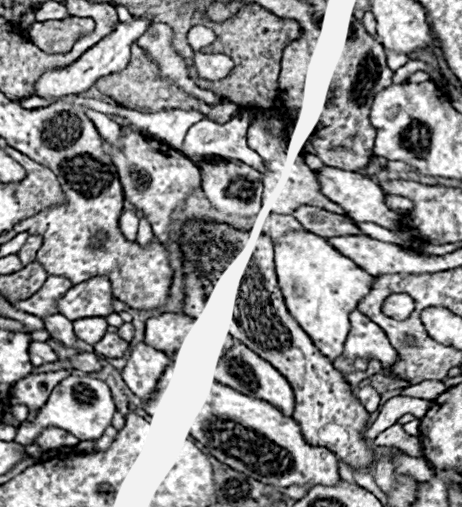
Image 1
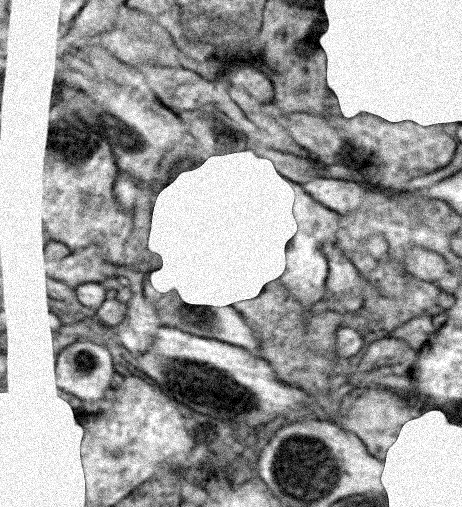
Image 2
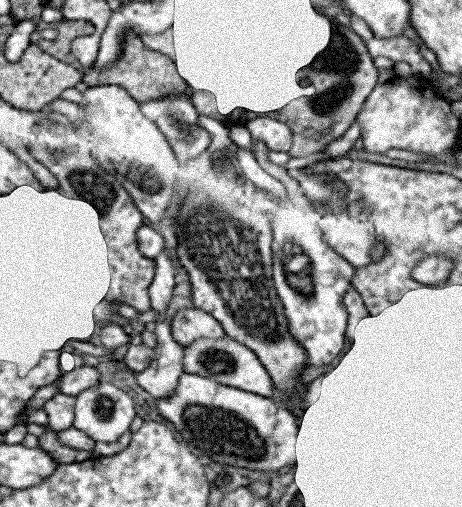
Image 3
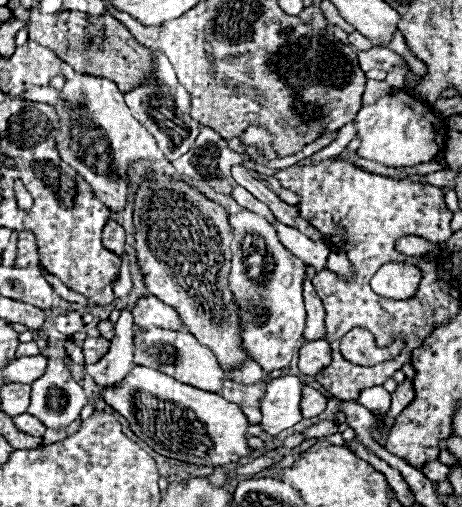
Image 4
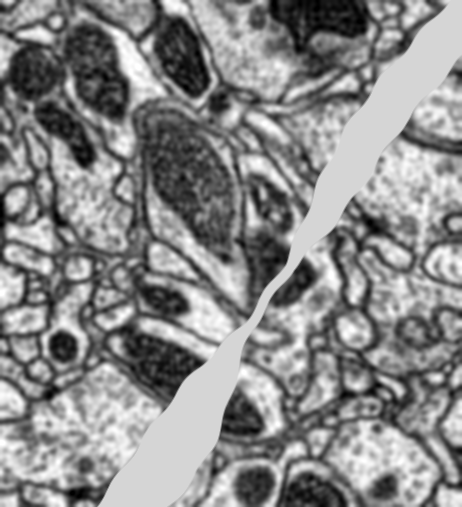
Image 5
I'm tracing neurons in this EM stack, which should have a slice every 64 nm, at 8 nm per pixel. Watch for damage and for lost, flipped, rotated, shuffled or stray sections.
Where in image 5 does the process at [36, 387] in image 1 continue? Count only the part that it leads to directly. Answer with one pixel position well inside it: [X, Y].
[25, 350]

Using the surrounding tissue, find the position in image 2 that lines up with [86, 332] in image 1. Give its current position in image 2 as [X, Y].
[88, 298]

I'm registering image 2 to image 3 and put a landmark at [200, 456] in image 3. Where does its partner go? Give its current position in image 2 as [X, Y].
[180, 408]

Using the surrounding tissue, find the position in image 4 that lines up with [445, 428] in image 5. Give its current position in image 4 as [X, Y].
[397, 449]

